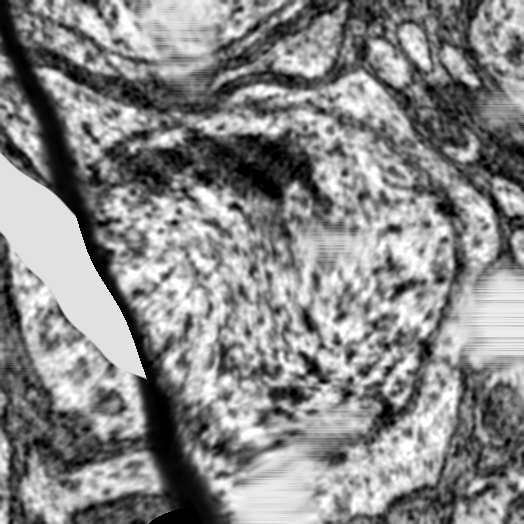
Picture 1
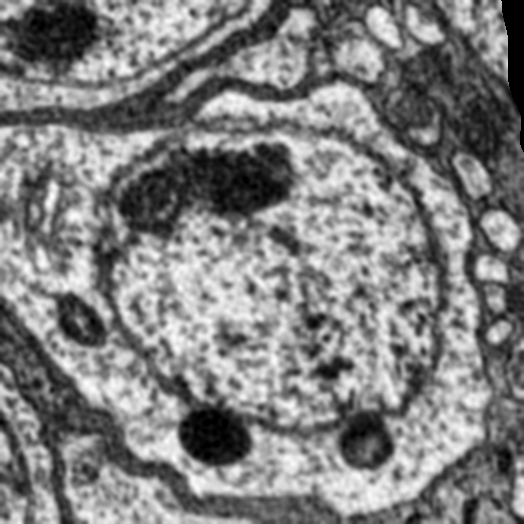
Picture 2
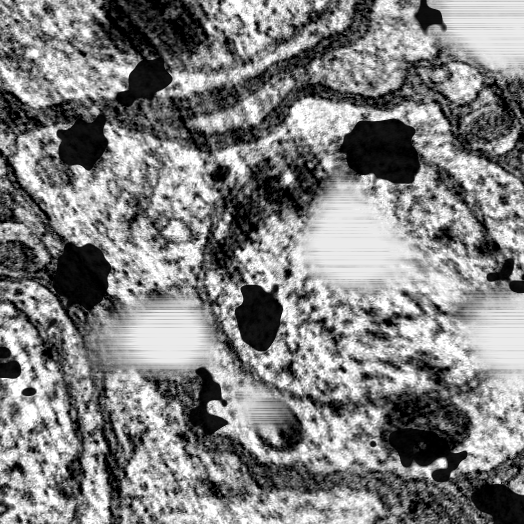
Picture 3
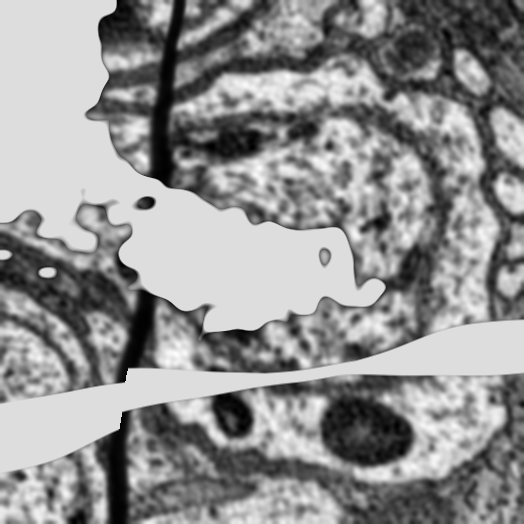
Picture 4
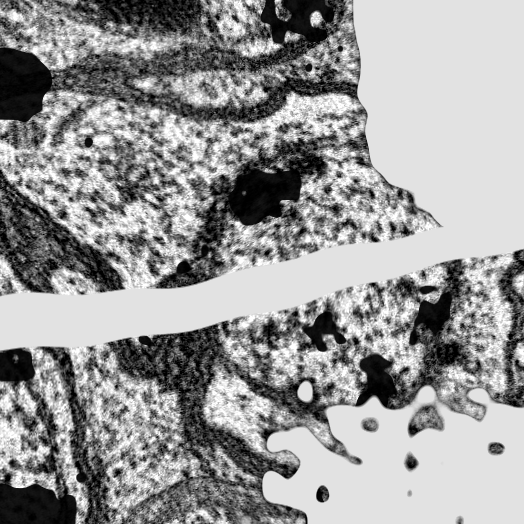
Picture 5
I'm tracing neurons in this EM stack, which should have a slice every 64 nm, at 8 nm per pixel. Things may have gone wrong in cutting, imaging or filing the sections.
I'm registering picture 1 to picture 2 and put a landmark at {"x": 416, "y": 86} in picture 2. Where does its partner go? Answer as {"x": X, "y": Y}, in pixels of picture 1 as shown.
{"x": 447, "y": 113}

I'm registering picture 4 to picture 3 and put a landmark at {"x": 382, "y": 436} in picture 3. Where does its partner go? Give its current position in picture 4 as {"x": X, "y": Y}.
{"x": 323, "y": 436}

